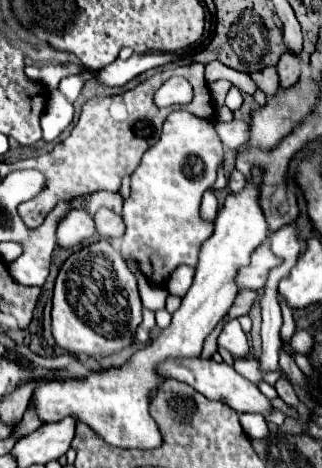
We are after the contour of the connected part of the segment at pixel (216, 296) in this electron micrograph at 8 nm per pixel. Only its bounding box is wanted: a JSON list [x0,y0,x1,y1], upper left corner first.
[31,168,269,450]

